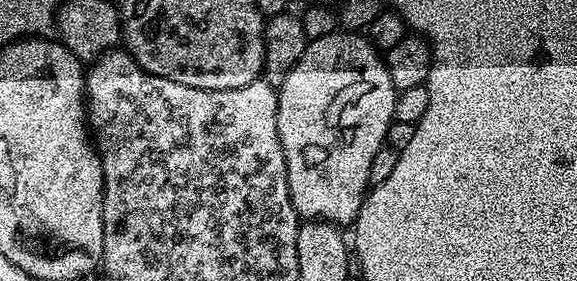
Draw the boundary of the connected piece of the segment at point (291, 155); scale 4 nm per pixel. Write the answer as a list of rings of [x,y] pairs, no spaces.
[[[338,29],[333,35],[318,37],[309,42],[298,65],[294,65],[294,69],[290,69],[290,73],[286,73],[286,77],[278,85],[278,137],[282,141],[282,149],[286,157],[290,201],[301,220],[334,223],[341,229],[351,228],[355,224],[358,213],[364,204],[364,196],[370,190],[368,178],[370,177],[370,165],[374,161],[374,153],[378,153],[380,148],[385,146],[388,130],[396,118],[394,105],[397,94],[396,86],[394,81],[390,81],[390,73],[386,69],[381,52],[377,51],[372,40],[363,34]]]

